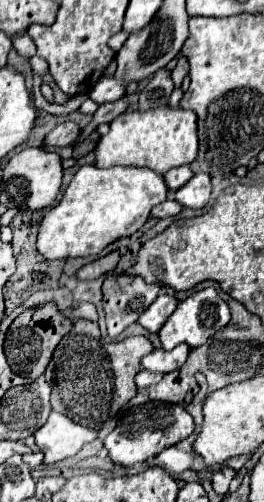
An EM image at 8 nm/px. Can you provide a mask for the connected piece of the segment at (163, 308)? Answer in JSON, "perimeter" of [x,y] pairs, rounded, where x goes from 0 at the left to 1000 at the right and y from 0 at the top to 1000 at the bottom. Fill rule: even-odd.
{"perimeter":[[[606,586],[591,594],[591,602],[576,602],[576,610],[545,625],[530,625],[523,645],[538,653],[553,653],[561,661],[598,665],[606,653],[621,649],[621,641],[644,633],[644,625],[667,618],[667,610],[674,610],[674,598],[659,590]]]}

